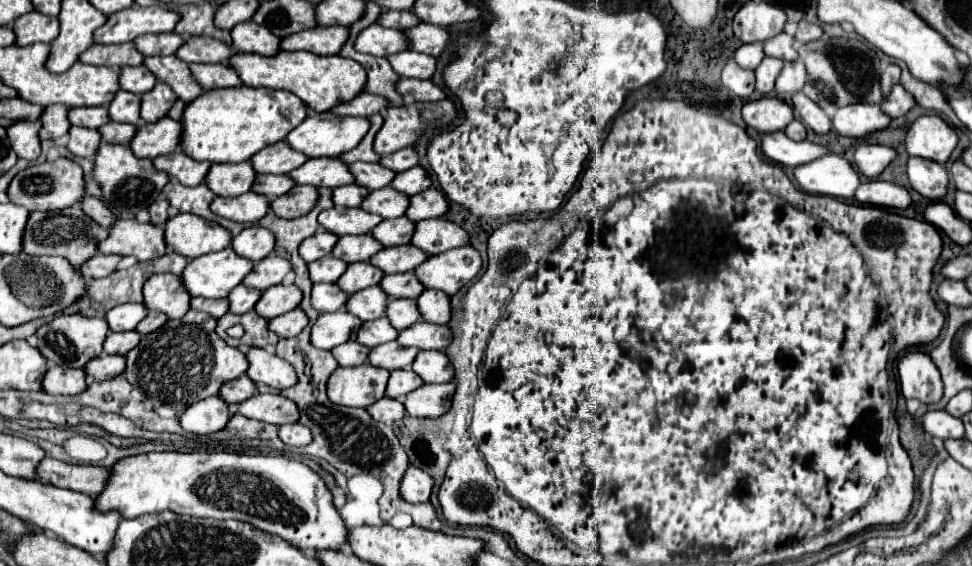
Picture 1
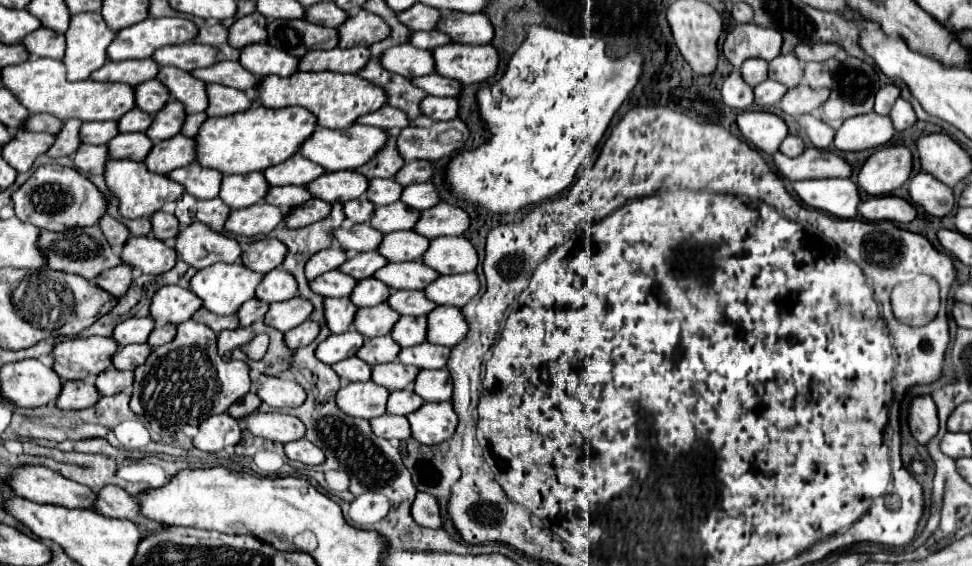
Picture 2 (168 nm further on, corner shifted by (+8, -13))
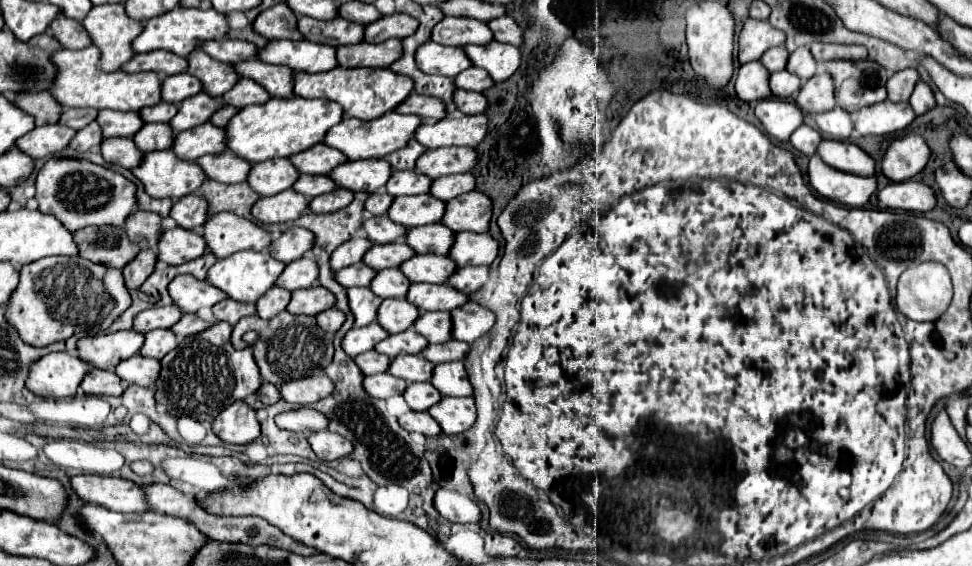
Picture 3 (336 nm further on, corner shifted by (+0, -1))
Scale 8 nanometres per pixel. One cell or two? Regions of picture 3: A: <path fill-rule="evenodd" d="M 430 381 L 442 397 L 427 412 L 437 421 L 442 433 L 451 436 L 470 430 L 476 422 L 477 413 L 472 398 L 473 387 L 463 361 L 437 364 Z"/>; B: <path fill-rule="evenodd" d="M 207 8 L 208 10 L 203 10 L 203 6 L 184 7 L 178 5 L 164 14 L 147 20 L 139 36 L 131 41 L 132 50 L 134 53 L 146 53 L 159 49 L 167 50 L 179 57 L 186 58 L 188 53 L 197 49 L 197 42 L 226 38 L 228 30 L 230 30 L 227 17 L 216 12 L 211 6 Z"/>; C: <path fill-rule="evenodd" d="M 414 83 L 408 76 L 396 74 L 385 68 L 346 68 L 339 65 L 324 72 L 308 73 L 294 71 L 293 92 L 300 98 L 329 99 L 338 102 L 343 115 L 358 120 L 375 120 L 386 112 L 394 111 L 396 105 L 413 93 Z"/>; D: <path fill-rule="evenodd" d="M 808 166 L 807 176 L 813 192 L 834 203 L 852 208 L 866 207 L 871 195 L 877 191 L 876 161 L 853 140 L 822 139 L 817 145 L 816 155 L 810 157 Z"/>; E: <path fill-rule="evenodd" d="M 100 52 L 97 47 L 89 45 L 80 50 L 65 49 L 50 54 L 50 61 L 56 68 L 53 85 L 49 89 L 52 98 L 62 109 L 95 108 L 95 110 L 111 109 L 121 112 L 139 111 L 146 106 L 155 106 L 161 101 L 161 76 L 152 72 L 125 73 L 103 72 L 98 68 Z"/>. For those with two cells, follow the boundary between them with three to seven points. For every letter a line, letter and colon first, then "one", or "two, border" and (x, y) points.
A: two, border (442, 396), (457, 396), (471, 396)
B: one
C: one
D: two, border (816, 155), (825, 163), (837, 169), (862, 175), (874, 175)
E: one

